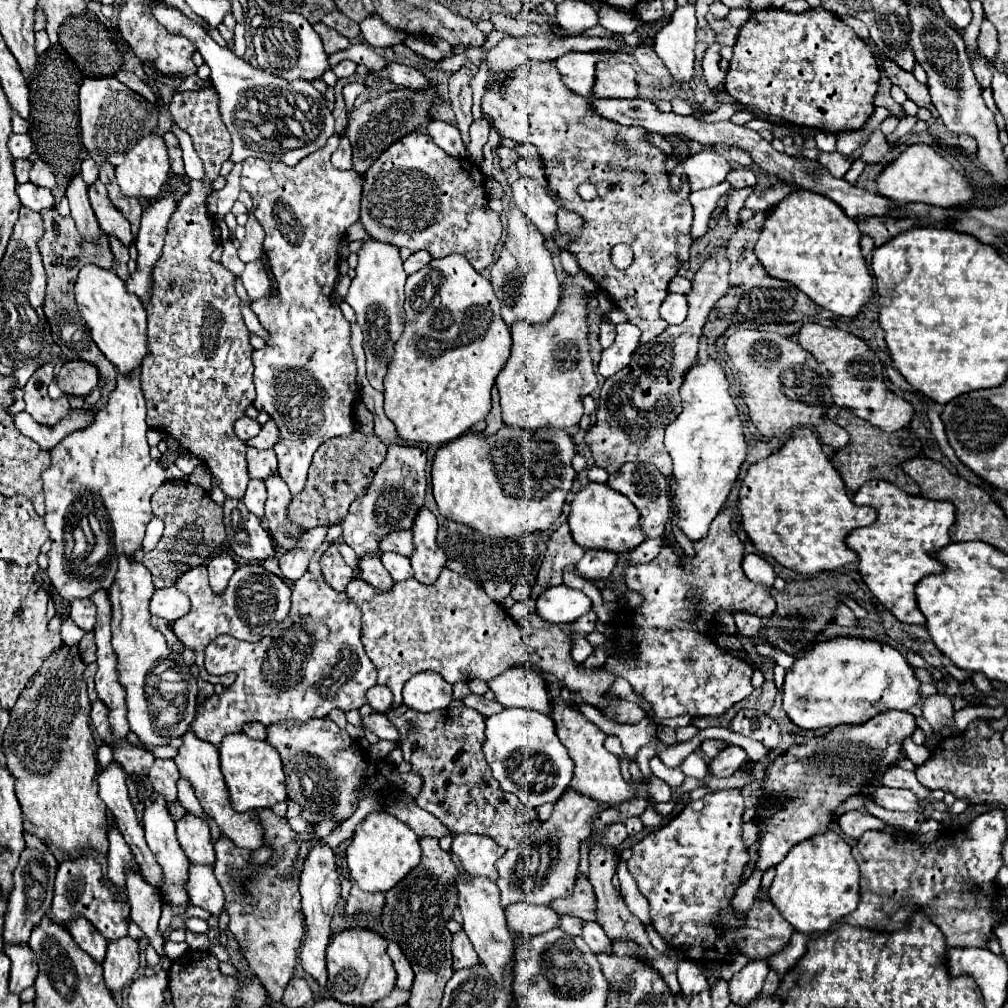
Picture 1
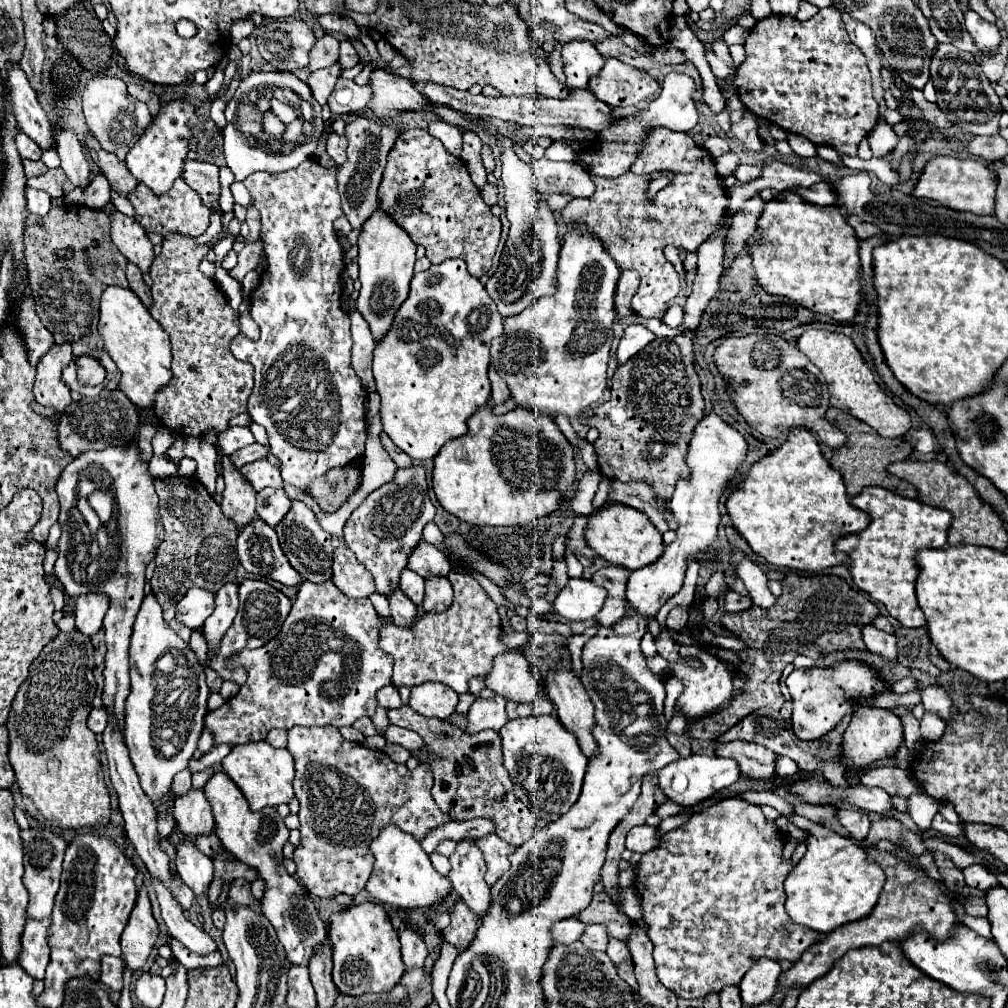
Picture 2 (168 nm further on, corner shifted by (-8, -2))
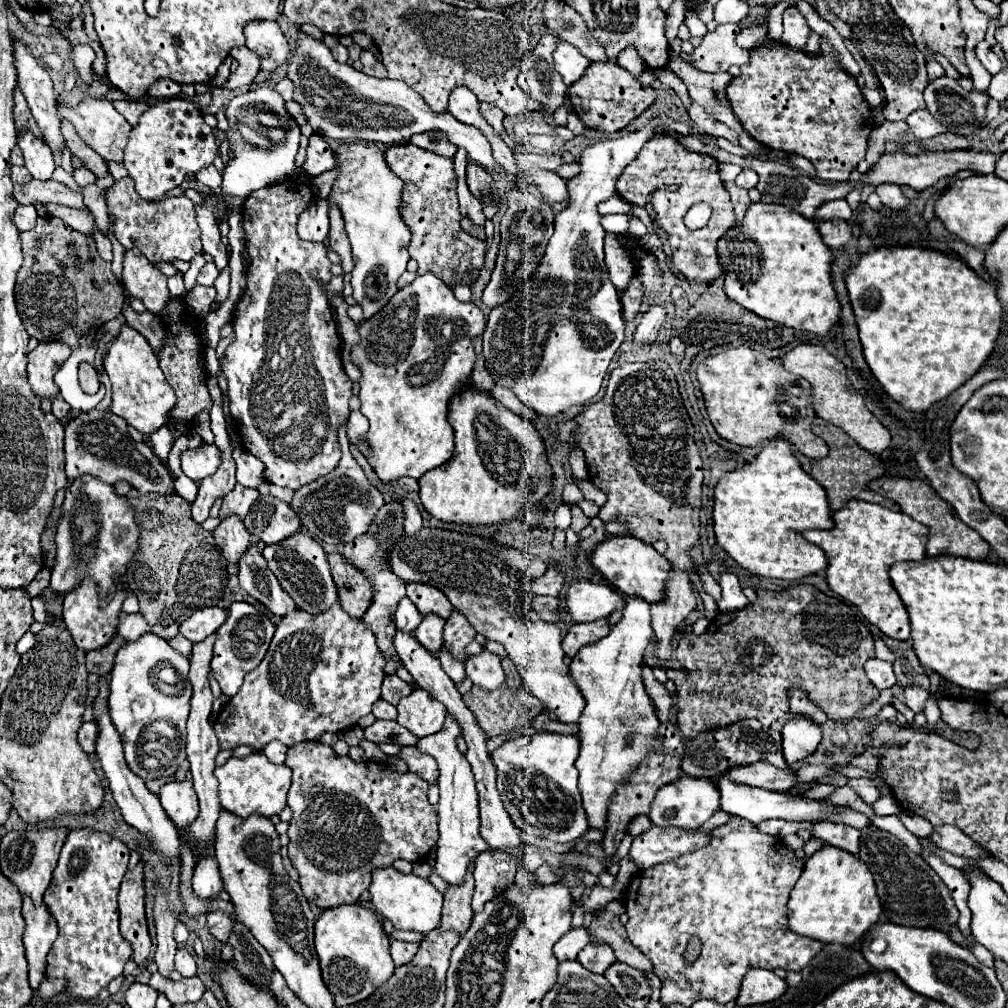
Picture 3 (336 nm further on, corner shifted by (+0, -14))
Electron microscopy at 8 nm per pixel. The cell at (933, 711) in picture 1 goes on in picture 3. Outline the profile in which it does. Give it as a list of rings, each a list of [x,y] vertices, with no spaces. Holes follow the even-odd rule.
[[[910,685],[904,689],[904,703],[914,711],[914,713],[920,713],[924,711],[924,703],[926,699],[930,697],[930,693],[922,687],[916,687],[916,685]]]

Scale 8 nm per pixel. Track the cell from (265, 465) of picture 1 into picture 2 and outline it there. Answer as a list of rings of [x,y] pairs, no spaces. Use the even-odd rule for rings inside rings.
[[[260,459],[260,461],[252,461],[248,465],[244,465],[240,469],[240,473],[252,483],[252,487],[256,491],[264,489],[264,487],[274,487],[274,489],[282,489],[282,477],[280,477],[280,469],[276,465],[272,465],[268,459]]]

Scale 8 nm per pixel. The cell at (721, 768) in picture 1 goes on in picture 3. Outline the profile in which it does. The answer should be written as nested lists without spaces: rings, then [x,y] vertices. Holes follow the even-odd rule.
[[[680,777],[676,783],[664,785],[658,793],[656,799],[652,801],[652,809],[648,813],[650,821],[656,827],[700,827],[702,823],[706,823],[716,811],[720,809],[720,793],[716,789],[716,785],[708,779],[694,779],[694,777]]]

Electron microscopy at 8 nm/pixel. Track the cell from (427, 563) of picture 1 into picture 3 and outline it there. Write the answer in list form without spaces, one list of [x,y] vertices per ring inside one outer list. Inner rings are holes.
[[[428,615],[414,631],[414,637],[422,647],[432,651],[432,655],[438,655],[438,651],[442,649],[442,627],[444,627],[444,619],[436,615]]]

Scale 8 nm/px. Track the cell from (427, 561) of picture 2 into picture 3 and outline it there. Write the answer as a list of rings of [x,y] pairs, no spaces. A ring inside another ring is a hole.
[[[410,583],[406,585],[406,591],[408,591],[406,597],[418,607],[422,615],[440,615],[442,619],[448,619],[448,615],[452,613],[452,605],[448,603],[448,597],[436,587]]]

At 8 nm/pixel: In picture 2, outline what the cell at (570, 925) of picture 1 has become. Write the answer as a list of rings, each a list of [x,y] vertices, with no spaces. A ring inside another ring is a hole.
[[[588,925],[584,935],[580,937],[580,941],[588,947],[588,949],[594,949],[594,951],[604,951],[606,949],[606,943],[608,943],[608,933],[606,929],[602,929],[600,925]]]

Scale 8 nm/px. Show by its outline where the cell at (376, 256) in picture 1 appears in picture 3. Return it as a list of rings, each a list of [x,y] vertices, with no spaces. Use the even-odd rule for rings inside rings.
[[[364,141],[342,143],[334,151],[334,157],[338,175],[326,201],[336,205],[342,213],[354,255],[354,299],[364,309],[364,319],[368,319],[396,293],[396,281],[406,271],[410,259],[410,231],[402,217],[402,181],[390,171],[384,151],[378,145]]]

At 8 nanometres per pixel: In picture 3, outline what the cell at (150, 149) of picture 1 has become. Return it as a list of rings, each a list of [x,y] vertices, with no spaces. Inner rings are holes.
[[[168,99],[148,107],[138,125],[132,127],[128,135],[128,145],[124,151],[124,167],[136,183],[136,191],[142,199],[160,199],[170,189],[180,187],[180,183],[200,169],[214,163],[218,155],[218,141],[214,129],[202,119],[202,111],[190,99]]]

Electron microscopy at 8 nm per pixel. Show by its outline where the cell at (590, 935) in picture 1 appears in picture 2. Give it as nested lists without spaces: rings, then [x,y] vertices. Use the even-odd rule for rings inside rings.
[[[610,937],[610,939],[608,939],[608,949],[606,949],[606,953],[608,953],[608,957],[616,963],[618,975],[636,991],[638,983],[636,983],[636,979],[634,979],[634,971],[632,971],[634,965],[632,965],[632,957],[630,957],[630,951],[628,951],[626,943],[620,941],[620,939]]]

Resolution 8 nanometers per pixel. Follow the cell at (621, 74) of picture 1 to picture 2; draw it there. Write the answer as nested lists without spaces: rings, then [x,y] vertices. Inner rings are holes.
[[[606,59],[602,71],[590,79],[588,89],[604,103],[612,107],[638,105],[658,91],[658,81],[648,73],[620,63],[618,59]]]

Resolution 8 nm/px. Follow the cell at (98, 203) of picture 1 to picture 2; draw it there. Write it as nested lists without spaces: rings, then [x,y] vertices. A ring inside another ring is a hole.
[[[114,205],[108,213],[110,219],[110,235],[114,245],[120,249],[120,253],[136,263],[140,267],[140,271],[148,271],[152,261],[154,261],[154,251],[152,251],[152,243],[144,231],[144,227],[140,227],[140,223],[136,223],[134,219],[126,217],[124,213],[120,213]]]

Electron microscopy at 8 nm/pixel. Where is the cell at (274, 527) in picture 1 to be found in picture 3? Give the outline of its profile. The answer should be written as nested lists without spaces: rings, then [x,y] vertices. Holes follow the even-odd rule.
[[[304,531],[280,541],[278,545],[264,547],[262,555],[268,563],[268,569],[276,575],[282,589],[294,599],[298,609],[318,615],[320,611],[328,611],[328,607],[332,607],[332,603],[338,601],[338,591],[330,575],[326,553],[322,545],[312,537],[308,537]]]

